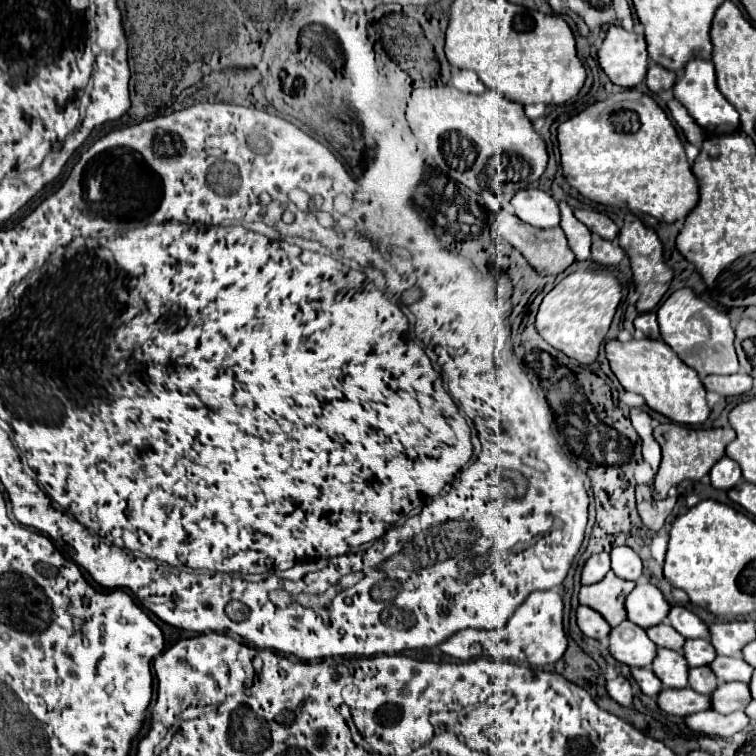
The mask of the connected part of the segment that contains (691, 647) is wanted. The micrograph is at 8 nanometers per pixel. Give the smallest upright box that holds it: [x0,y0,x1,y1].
[684,639,716,667]

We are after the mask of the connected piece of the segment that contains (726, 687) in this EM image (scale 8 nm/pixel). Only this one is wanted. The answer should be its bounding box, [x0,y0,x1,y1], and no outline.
[710,683,752,715]

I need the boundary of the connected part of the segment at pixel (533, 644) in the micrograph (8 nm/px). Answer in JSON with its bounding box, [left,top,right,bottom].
[440,589,568,667]

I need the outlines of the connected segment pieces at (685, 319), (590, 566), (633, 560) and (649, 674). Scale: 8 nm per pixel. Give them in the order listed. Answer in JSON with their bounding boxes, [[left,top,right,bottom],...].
[[656,287,740,377],[582,553,610,585],[612,547,642,581],[632,669,662,697]]

